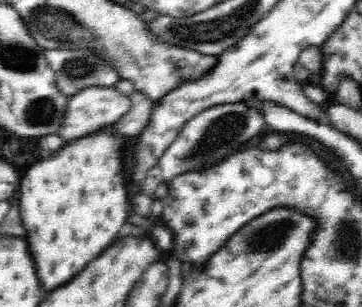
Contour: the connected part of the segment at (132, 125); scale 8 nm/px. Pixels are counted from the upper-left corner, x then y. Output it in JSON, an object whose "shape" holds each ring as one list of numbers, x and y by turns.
{"shape":[[137,89,130,94,130,97,131,101,133,101,133,106,121,120,117,120,111,126,113,135,134,137,141,134,141,130,149,124,149,115,153,106,151,97,141,91,137,91]]}

